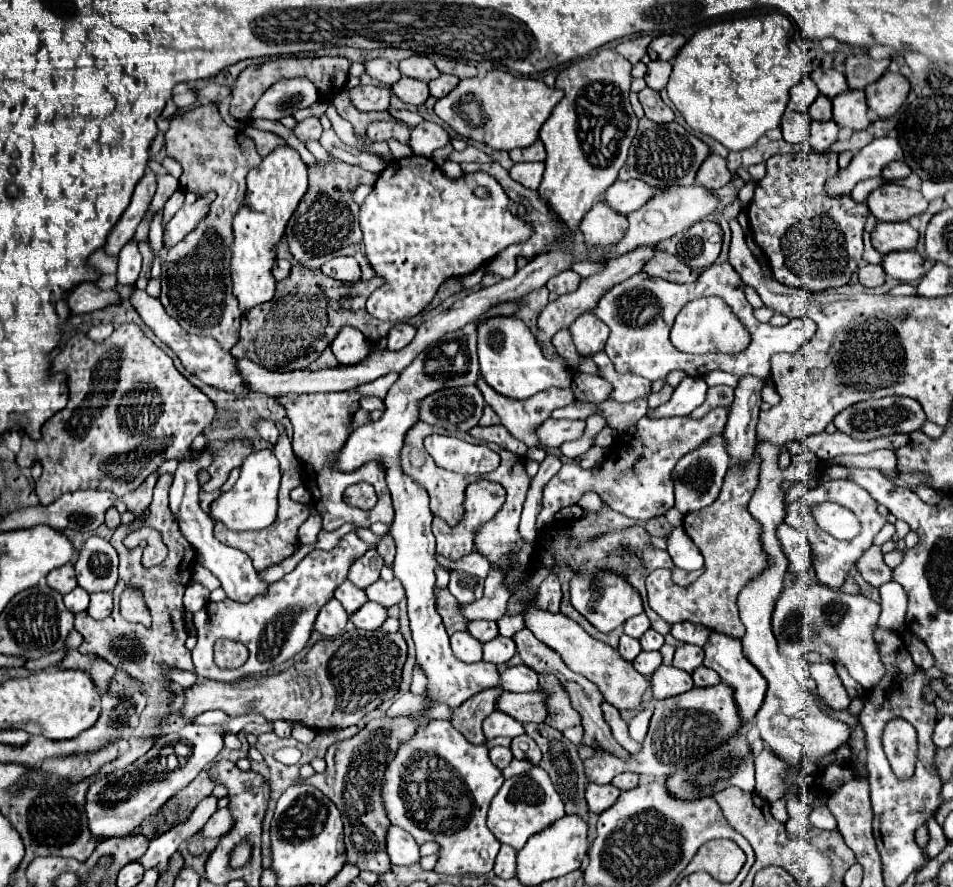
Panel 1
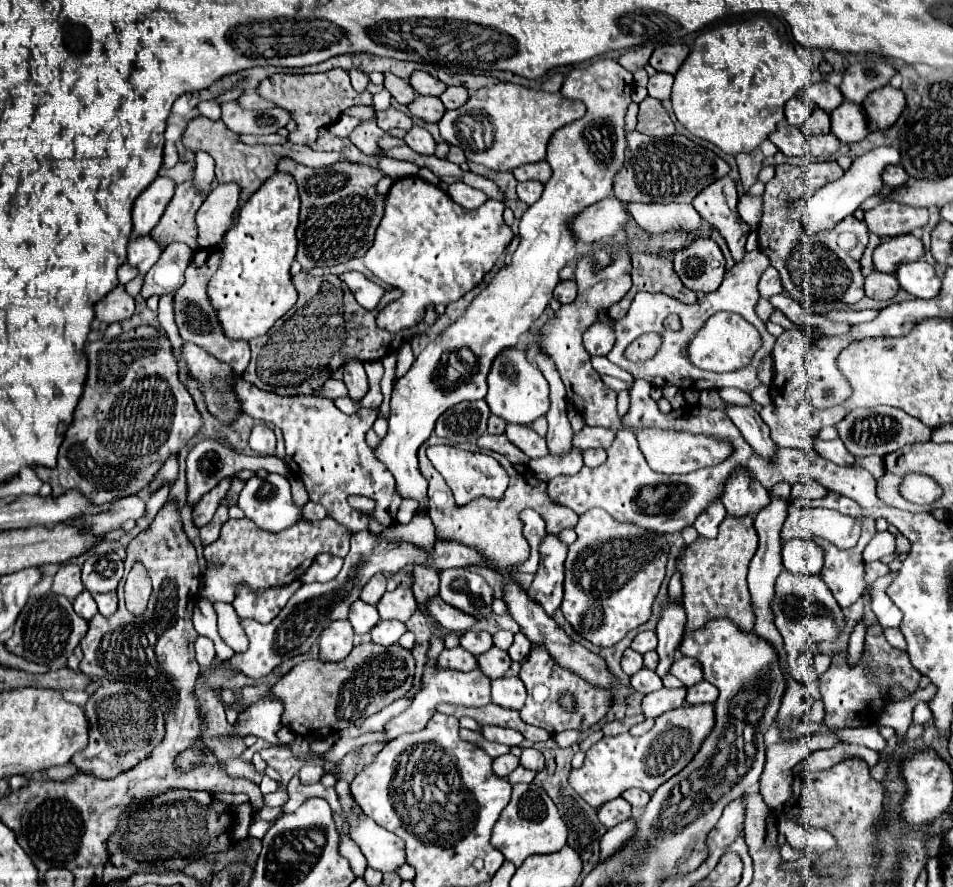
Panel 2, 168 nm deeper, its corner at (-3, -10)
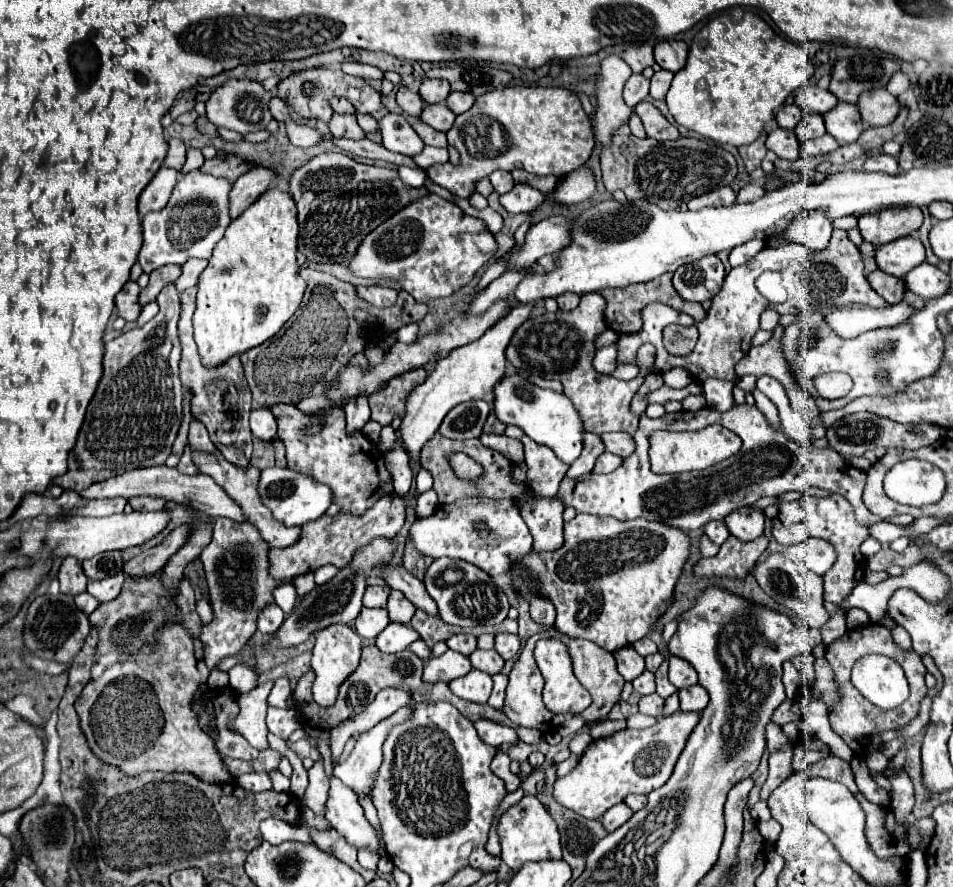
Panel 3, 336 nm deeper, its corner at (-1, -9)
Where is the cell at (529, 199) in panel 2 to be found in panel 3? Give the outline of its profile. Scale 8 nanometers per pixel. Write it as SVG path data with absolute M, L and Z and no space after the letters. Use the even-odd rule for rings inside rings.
M516 184L510 192L500 196L500 204L512 214L532 212L544 200L546 200L544 194L540 194L540 190L532 190L532 186L528 186L528 184Z

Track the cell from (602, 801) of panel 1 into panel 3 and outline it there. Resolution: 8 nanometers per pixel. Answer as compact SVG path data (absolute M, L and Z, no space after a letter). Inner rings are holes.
M620 802L620 804L612 806L612 808L608 808L608 810L602 814L600 822L602 822L602 826L604 826L608 832L614 832L614 830L620 828L624 822L628 822L628 818L630 818L632 814L634 814L634 812L632 812L624 802Z

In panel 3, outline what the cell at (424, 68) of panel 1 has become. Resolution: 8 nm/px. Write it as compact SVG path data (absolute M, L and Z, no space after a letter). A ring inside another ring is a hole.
M424 78L420 84L420 96L428 104L440 104L450 94L450 84L446 80Z

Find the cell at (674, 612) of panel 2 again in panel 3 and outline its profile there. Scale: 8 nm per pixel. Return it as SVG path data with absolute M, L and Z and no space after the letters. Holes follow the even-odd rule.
M664 658L662 666L656 670L656 692L662 696L662 698L668 698L670 694L676 692L676 688L670 684L668 680L668 658Z

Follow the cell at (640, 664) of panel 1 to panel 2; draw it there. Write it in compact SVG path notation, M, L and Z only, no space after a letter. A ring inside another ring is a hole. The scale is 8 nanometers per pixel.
M642 667L634 677L630 677L630 685L632 689L636 689L638 693L646 695L652 691L658 691L662 687L662 681L658 679L658 675L646 667Z

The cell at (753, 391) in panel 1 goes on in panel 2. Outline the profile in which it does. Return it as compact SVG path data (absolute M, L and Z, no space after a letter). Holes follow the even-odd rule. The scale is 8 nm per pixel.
M740 467L730 475L722 503L726 513L732 517L754 517L758 511L770 505L770 497L768 491L754 477L750 477L750 471Z

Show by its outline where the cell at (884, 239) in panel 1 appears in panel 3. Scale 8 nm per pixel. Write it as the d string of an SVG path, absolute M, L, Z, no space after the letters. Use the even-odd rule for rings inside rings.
M904 236L876 248L876 264L882 272L902 278L908 270L926 260L924 246L918 238Z

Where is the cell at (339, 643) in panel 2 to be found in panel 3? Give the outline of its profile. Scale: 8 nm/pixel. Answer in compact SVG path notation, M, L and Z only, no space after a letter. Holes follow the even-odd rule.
M332 624L316 634L316 644L312 650L312 670L316 672L316 680L314 680L312 692L314 692L314 700L320 706L334 704L340 682L344 682L348 678L348 674L352 674L358 666L360 650L362 650L360 636L346 624Z

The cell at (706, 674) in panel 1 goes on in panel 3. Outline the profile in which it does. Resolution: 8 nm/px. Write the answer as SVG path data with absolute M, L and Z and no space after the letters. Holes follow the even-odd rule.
M700 684L680 690L680 710L702 712L706 704L708 704L708 692Z

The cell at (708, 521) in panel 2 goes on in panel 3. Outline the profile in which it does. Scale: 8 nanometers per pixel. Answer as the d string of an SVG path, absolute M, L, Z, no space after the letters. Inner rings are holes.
M712 520L712 522L704 524L704 534L706 534L714 544L718 544L718 546L720 546L728 536L730 536L726 524L720 522L720 520Z

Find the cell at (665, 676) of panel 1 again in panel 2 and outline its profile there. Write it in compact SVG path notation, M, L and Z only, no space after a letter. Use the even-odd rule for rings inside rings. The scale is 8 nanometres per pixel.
M680 687L680 689L658 689L650 695L644 695L642 699L642 713L646 717L658 717L666 711L672 711L680 705L684 705L684 697L686 697L686 687Z

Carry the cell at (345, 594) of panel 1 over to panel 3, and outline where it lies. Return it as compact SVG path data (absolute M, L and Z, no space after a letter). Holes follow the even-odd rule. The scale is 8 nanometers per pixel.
M362 608L354 626L356 626L356 632L362 636L362 638L376 638L386 626L390 624L390 618L388 618L388 612L384 608Z

